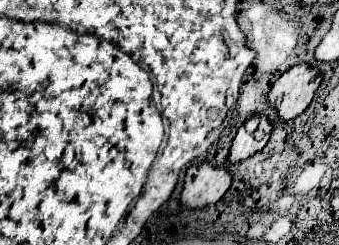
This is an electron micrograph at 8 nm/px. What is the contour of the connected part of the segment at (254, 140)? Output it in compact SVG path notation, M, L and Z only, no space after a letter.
M260 115L260 125L256 131L248 133L244 127L238 129L236 137L234 137L234 143L232 143L232 149L230 149L230 155L228 155L228 161L230 163L236 163L236 161L244 161L248 159L250 155L258 153L270 139L270 131L272 131L272 123L268 117Z

